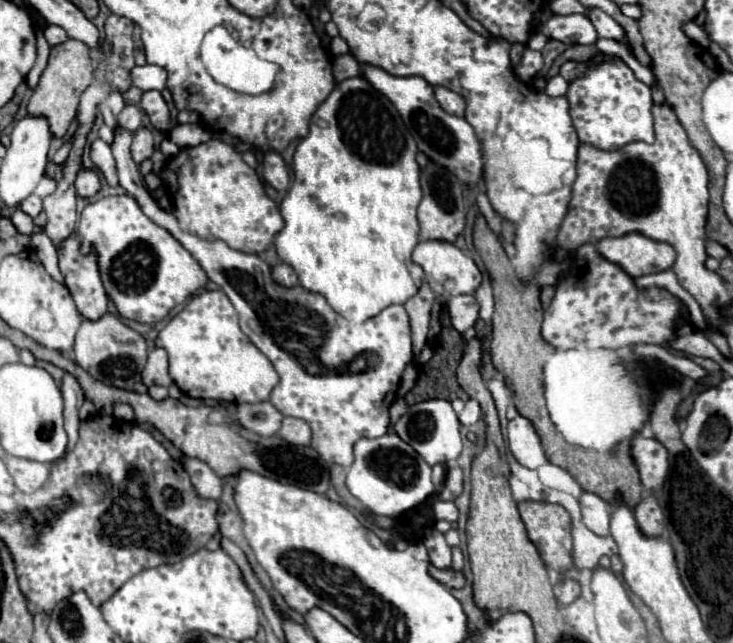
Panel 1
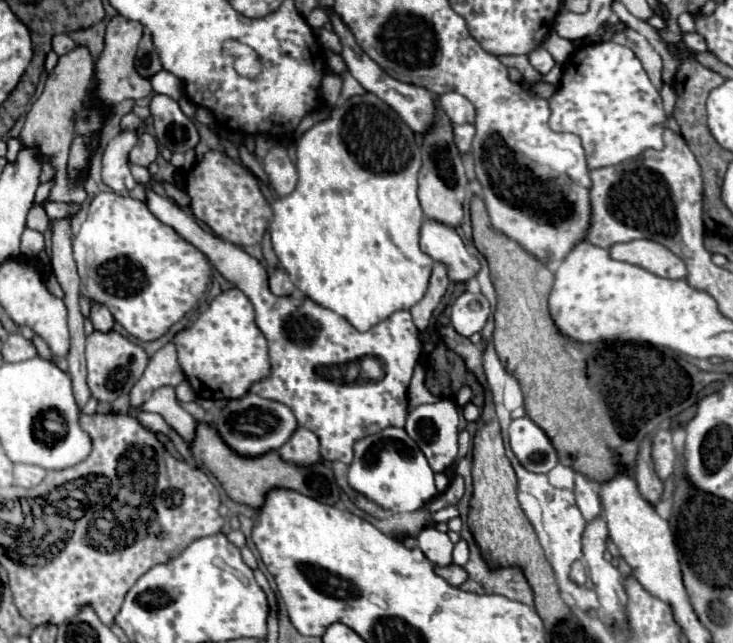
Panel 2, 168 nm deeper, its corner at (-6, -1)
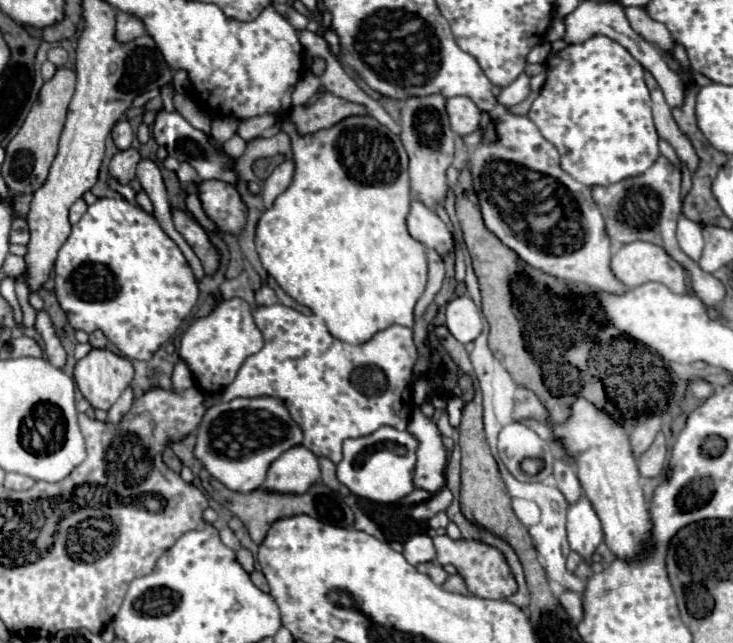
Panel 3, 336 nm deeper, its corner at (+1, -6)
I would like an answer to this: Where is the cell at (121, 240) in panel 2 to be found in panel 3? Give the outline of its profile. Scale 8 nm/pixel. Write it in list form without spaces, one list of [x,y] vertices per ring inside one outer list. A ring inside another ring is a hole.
[[[100,198],[86,210],[58,250],[54,270],[54,294],[72,330],[84,330],[86,334],[102,330],[130,360],[150,360],[154,352],[170,340],[198,300],[198,284],[180,248],[160,224],[156,224],[154,216],[124,198]]]

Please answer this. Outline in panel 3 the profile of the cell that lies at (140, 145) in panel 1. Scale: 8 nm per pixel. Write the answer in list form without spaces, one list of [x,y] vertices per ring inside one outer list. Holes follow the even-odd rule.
[[[134,148],[118,152],[110,162],[110,176],[120,184],[128,184],[136,176],[136,164],[140,162],[140,154]]]

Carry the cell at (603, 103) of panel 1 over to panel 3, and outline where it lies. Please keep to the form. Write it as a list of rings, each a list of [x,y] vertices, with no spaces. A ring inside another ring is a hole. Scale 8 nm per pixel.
[[[594,36],[582,44],[568,44],[546,60],[546,82],[532,102],[528,118],[538,126],[540,134],[558,148],[560,168],[580,184],[610,186],[626,178],[642,176],[660,156],[658,134],[652,122],[652,100],[644,84],[644,68],[618,42],[606,36]]]

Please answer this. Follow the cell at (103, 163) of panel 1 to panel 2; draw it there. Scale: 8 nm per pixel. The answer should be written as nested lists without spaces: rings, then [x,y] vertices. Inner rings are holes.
[[[123,131],[119,133],[109,145],[105,147],[103,153],[103,183],[109,185],[117,193],[131,191],[137,181],[133,179],[129,165],[127,165],[127,153],[131,147],[137,143],[137,133],[135,131]]]

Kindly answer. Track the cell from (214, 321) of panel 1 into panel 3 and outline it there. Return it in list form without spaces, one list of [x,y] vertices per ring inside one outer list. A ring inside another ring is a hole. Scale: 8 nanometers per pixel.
[[[224,300],[220,302],[210,316],[198,318],[182,336],[180,342],[180,360],[188,364],[192,370],[194,382],[204,392],[222,392],[234,378],[244,360],[256,354],[264,346],[262,334],[254,324],[250,306],[240,300]]]

